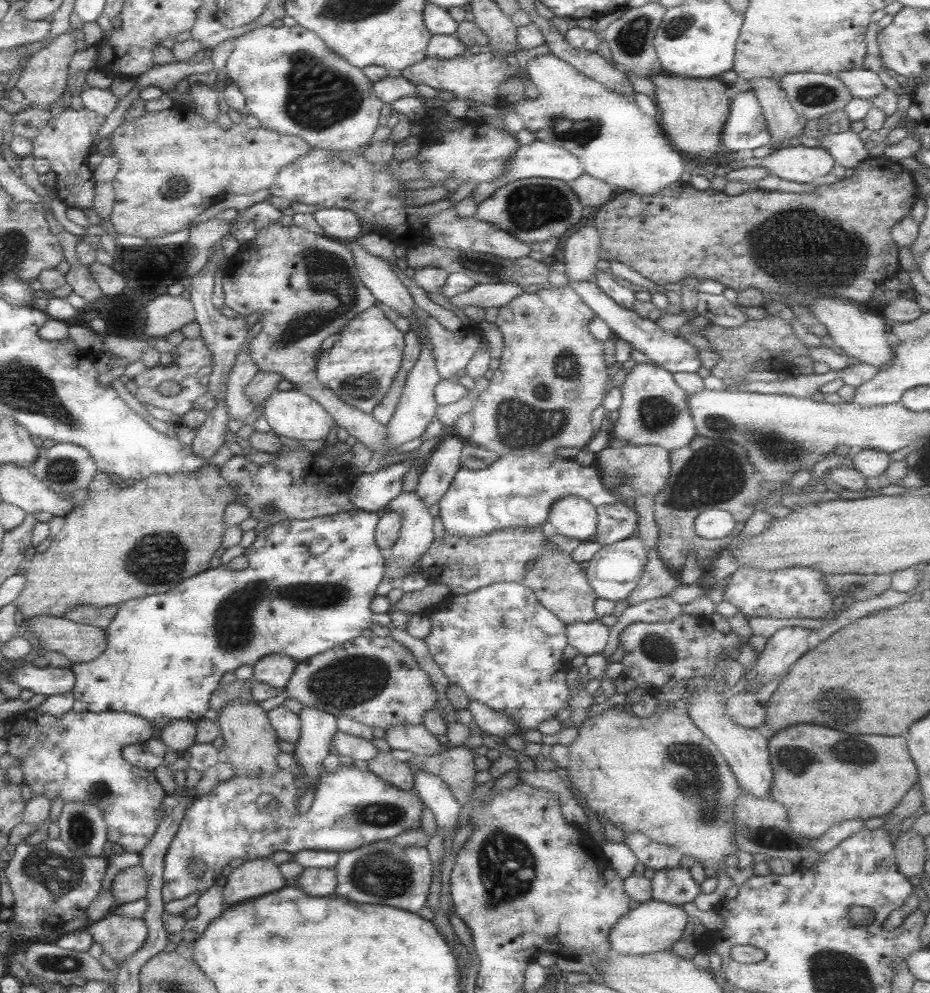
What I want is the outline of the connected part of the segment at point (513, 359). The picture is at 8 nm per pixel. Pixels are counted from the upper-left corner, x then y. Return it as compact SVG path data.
M568 286L529 290L499 308L494 324L502 332L504 347L499 368L493 372L494 375L489 379L490 384L488 388L476 398L476 401L473 403L473 409L470 412L473 418L474 428L468 440L470 440L469 442L472 445L494 452L496 456L501 457L506 454L517 454L520 456L521 454L532 454L533 452L537 452L538 454L552 454L558 448L574 447L581 450L582 448L596 446L601 441L602 437L592 427L590 417L591 412L594 412L598 406L602 405L604 397L609 395L612 385L608 384L611 376L608 374L608 367L606 366L606 361L604 361L603 342L594 338L593 334L590 334L589 331L589 322L594 317L595 314L592 312L592 309L585 302L582 302L582 299L572 287Z

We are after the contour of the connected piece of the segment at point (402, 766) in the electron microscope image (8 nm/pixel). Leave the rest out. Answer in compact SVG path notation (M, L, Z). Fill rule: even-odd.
M379 751L374 758L368 760L368 763L370 772L378 775L378 778L384 782L405 791L414 788L415 774L413 770L407 762L396 759L390 752Z

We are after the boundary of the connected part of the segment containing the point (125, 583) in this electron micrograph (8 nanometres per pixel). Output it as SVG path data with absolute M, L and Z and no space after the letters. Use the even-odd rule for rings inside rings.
M208 466L194 471L193 473L176 473L176 474L157 474L150 475L132 486L122 486L120 483L114 483L110 476L103 472L96 471L90 484L87 486L85 500L80 505L76 505L65 516L65 522L61 530L51 539L50 547L42 553L36 552L35 555L25 563L26 572L24 572L24 590L14 602L18 609L20 619L32 619L37 617L55 617L61 618L74 607L86 605L94 608L103 608L108 606L118 606L122 602L131 599L143 598L152 594L165 594L173 590L177 584L182 583L186 578L200 574L211 568L210 559L214 552L221 547L224 531L228 526L225 525L224 513L226 507L235 500L235 490L221 477L218 468Z

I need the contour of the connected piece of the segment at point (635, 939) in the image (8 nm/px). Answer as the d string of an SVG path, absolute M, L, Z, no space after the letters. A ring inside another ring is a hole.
M651 899L640 903L638 907L628 911L610 931L611 950L623 955L641 955L666 951L675 941L681 938L690 917L682 905L670 904Z

